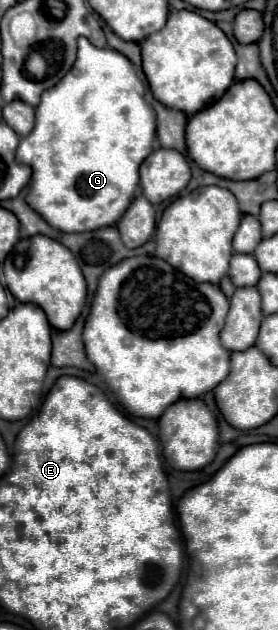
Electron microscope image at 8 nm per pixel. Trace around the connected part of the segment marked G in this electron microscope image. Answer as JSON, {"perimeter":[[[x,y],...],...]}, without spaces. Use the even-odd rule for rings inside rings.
{"perimeter":[[[78,38],[78,60],[72,70],[52,88],[44,90],[36,106],[34,130],[20,140],[16,162],[32,168],[30,194],[26,202],[56,230],[88,232],[114,226],[134,198],[140,162],[152,152],[156,136],[156,112],[144,100],[144,84],[138,80],[132,62],[112,48],[96,48]]]}

